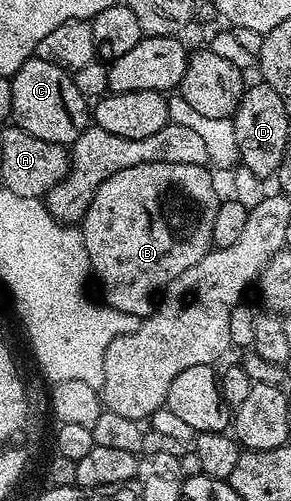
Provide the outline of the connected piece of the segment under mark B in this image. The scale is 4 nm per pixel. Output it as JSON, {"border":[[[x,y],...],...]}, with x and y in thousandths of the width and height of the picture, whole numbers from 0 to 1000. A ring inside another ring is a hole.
{"border":[[[502,323],[474,331],[447,331],[447,339],[405,339],[405,347],[364,355],[364,363],[351,363],[351,371],[337,371],[337,379],[323,387],[323,395],[309,403],[309,411],[268,453],[296,491],[313,549],[323,559],[344,565],[344,575],[357,581],[357,591],[351,591],[354,605],[378,609],[392,619],[419,619],[433,627],[505,635],[536,621],[543,593],[581,567],[598,563],[598,555],[612,555],[612,547],[653,539],[653,531],[667,531],[667,523],[691,519],[722,501],[732,493],[735,427],[749,419],[759,393],[753,389],[742,391],[742,367],[729,361],[729,351],[711,343],[715,339],[704,329],[656,327],[653,323]]]}

